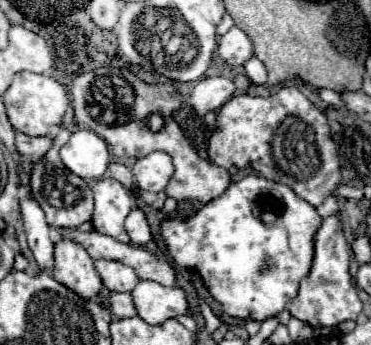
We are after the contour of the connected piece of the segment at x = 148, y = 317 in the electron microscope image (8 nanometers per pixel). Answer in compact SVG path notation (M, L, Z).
M139 281L133 289L133 301L137 305L137 313L149 325L161 325L167 319L177 319L181 315L189 315L189 303L185 291L181 287L165 287L159 283Z

